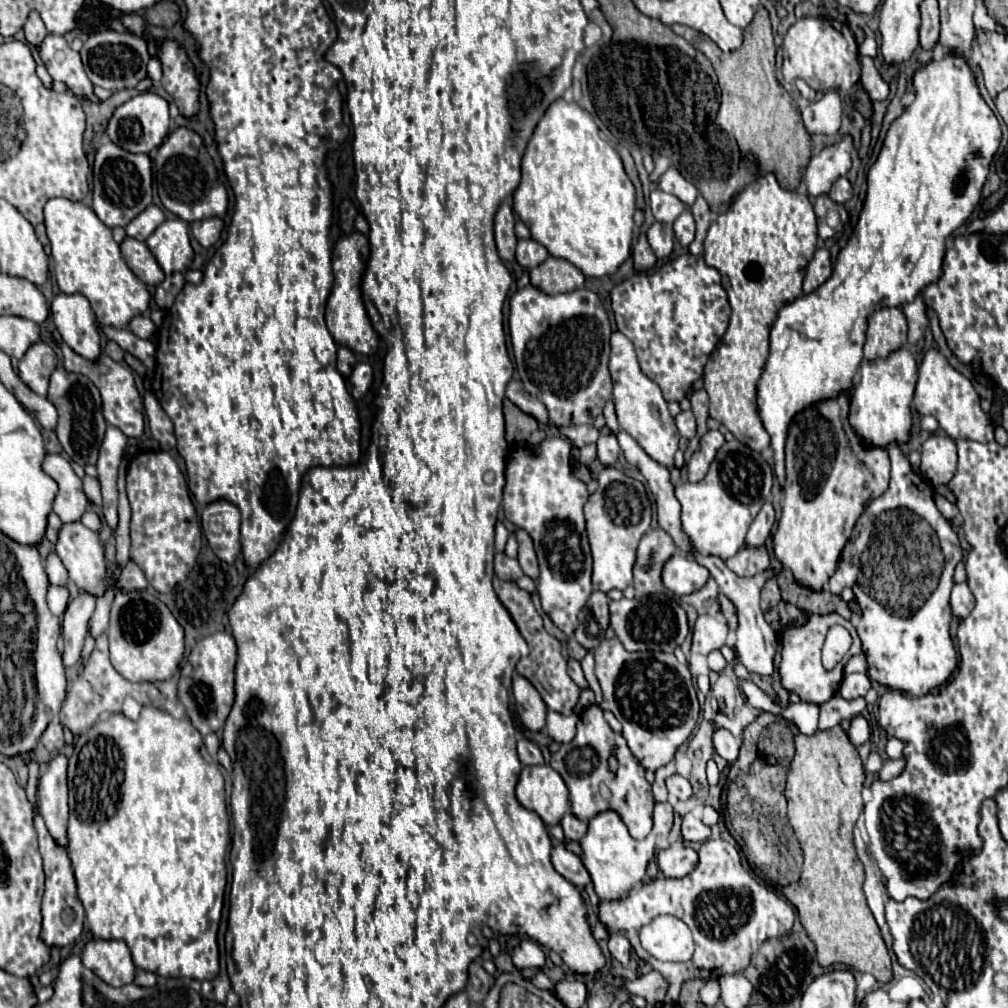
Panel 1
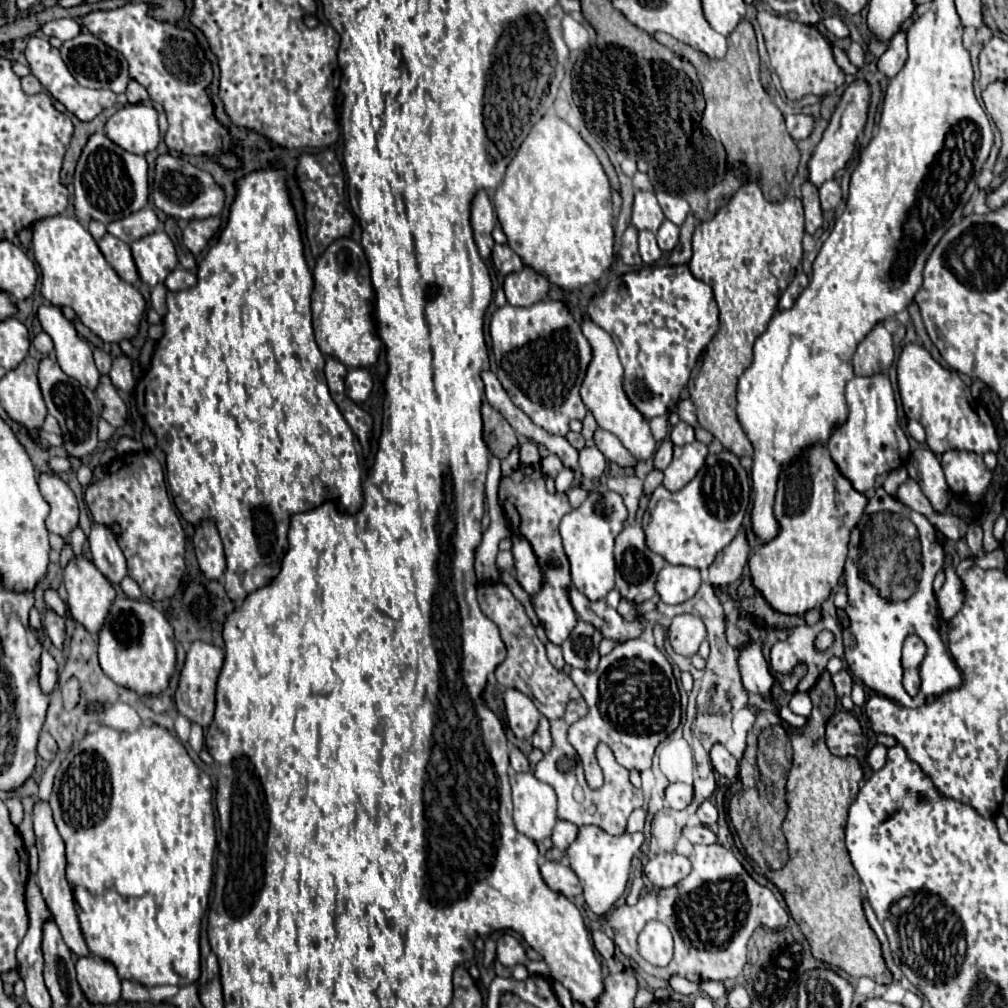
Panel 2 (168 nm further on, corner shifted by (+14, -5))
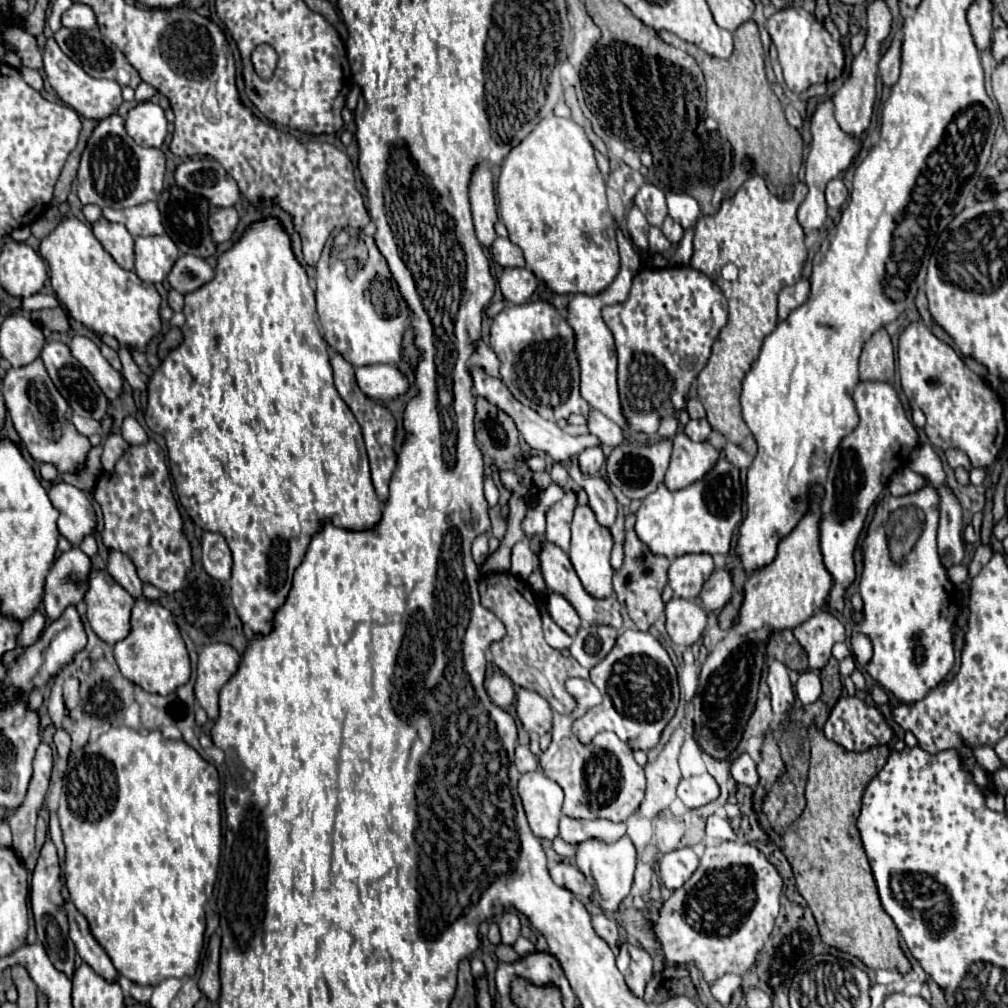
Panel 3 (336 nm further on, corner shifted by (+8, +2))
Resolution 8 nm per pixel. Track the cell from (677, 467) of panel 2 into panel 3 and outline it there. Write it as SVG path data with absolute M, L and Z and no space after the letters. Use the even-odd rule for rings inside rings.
M684 433L674 437L674 451L664 485L670 491L684 489L702 479L718 461L718 451L708 441L692 441Z

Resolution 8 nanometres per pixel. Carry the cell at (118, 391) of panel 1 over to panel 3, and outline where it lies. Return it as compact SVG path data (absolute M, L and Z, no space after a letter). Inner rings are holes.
M126 417L122 423L122 437L128 445L142 445L148 443L148 435L146 431L140 427L140 423L132 417Z

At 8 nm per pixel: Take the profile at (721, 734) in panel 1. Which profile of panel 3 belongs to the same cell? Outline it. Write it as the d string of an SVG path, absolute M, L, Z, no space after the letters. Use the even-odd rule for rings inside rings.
M748 753L738 755L732 763L730 763L730 773L738 783L744 783L748 787L756 787L758 785L758 773L756 773L756 763L752 761L752 757Z

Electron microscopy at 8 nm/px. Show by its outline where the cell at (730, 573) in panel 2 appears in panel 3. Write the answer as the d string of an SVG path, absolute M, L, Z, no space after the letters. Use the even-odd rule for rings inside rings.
M716 569L710 579L706 581L706 587L700 593L700 599L704 603L704 609L710 613L714 609L724 607L730 601L732 595L732 577L726 569Z

